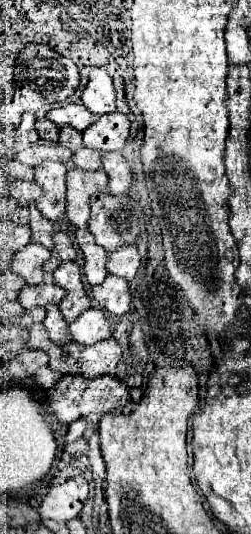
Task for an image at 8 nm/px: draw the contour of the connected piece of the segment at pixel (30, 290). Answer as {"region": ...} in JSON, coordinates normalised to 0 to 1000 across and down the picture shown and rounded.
{"region":[[[175,530],[175,534],[104,534],[104,541],[88,541],[88,549],[72,552],[72,567],[120,582],[135,575],[175,575],[175,571],[231,571],[247,560],[263,556],[255,541],[207,530]]]}

